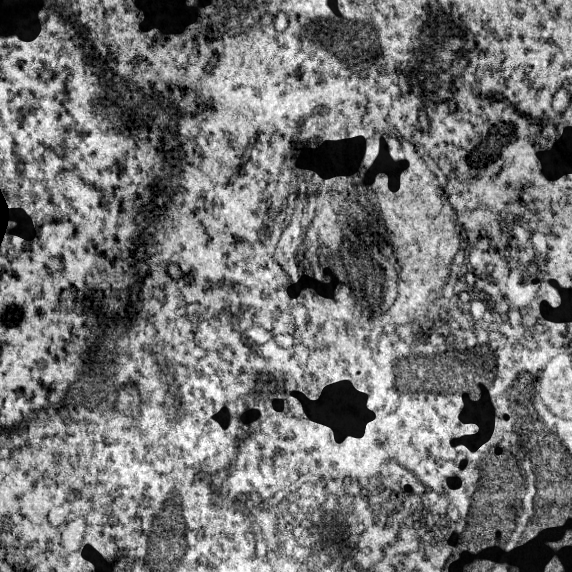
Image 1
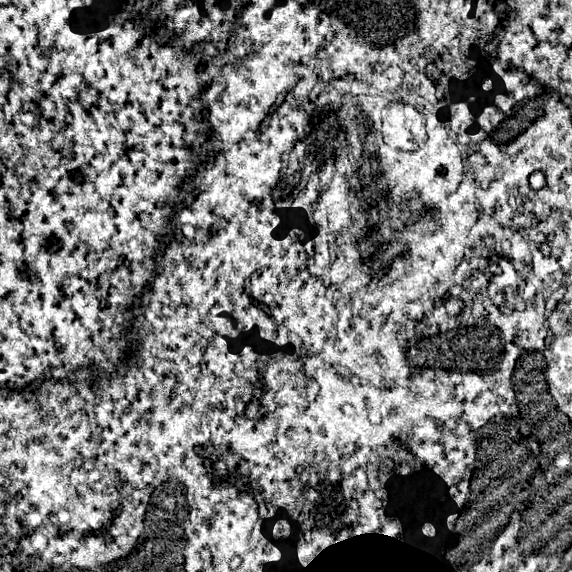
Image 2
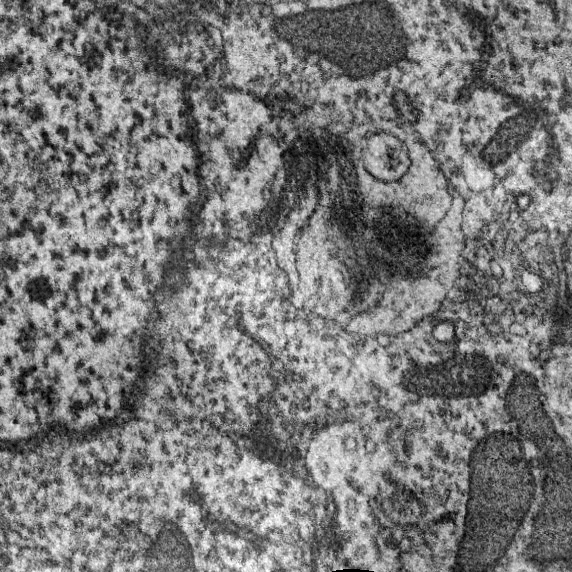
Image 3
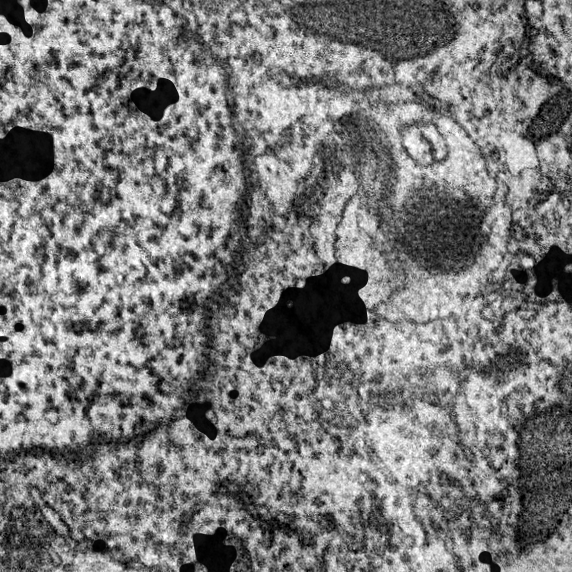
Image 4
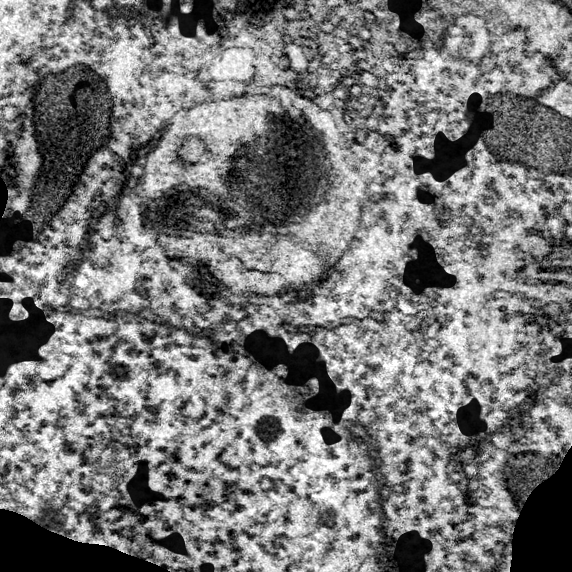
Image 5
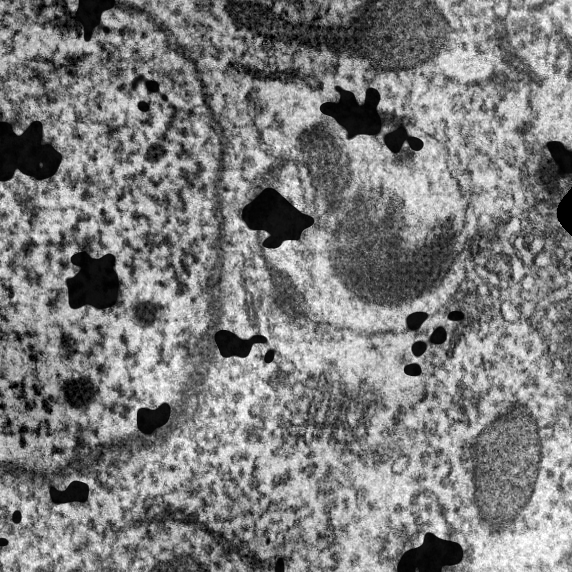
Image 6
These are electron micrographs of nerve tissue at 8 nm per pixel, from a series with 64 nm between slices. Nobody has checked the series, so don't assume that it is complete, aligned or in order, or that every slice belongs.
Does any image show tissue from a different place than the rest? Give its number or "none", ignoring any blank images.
none

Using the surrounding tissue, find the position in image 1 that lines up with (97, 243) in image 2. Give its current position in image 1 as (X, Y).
(84, 285)

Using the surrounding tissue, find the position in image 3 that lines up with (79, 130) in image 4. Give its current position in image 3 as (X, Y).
(42, 133)

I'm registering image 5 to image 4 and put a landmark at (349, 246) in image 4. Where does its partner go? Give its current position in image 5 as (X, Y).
(266, 257)

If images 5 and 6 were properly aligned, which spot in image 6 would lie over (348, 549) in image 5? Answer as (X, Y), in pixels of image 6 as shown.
(53, 423)

